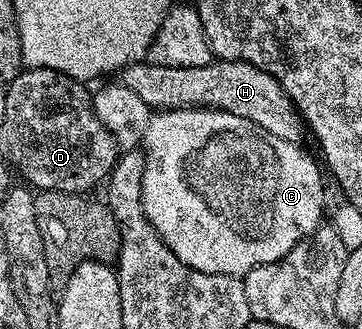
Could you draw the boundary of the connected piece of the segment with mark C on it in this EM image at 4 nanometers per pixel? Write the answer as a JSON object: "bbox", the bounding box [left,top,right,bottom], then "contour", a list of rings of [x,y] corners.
{"bbox":[141,109,324,277],"contour":[[[161,109],[153,112],[148,118],[148,126],[144,131],[142,150],[144,152],[145,167],[141,179],[141,205],[146,219],[153,225],[154,231],[187,267],[194,271],[207,273],[221,273],[226,276],[240,277],[249,273],[254,267],[281,261],[299,241],[309,237],[321,224],[320,212],[324,209],[324,181],[320,178],[321,166],[308,153],[300,150],[301,146],[294,141],[287,141],[270,131],[266,127],[258,127],[250,119],[242,119],[238,115],[230,115],[221,109]]]}

